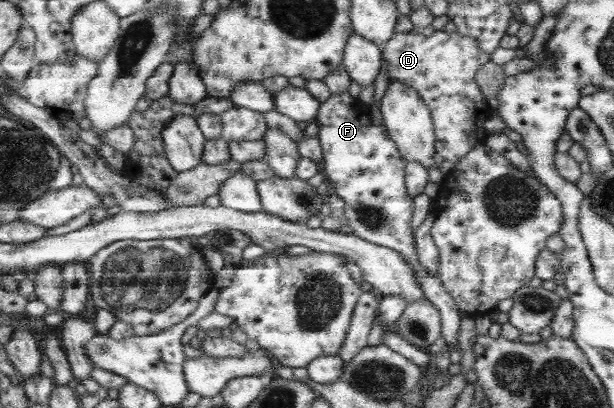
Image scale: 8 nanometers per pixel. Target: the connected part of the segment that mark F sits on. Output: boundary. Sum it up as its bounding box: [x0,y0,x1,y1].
[316,92,463,353]

